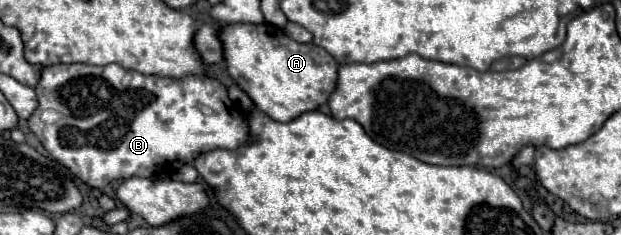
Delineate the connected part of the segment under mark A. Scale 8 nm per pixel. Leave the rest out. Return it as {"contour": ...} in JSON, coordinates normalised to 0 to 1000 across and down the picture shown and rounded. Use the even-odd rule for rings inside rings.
{"contour":[[[366,98],[353,106],[349,149],[366,260],[366,319],[404,413],[404,430],[436,506],[452,523],[481,481],[520,447],[543,362],[539,251],[507,183],[478,183],[456,123],[433,98]]]}

